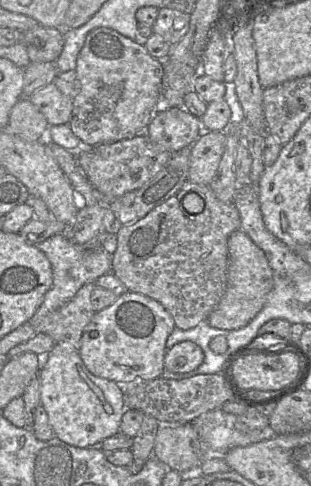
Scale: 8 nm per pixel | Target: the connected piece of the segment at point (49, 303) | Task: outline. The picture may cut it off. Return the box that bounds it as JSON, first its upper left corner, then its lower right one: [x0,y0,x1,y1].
[29,235,113,330]

